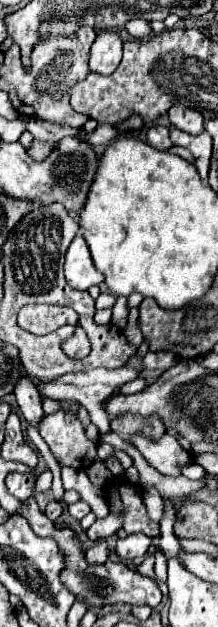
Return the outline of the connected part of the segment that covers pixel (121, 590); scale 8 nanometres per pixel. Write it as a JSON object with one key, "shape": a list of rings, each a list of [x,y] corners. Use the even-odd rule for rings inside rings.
{"shape":[[[25,500],[23,502],[23,506],[21,506],[21,510],[19,510],[19,514],[23,514],[27,520],[29,520],[29,524],[31,524],[31,528],[33,528],[33,532],[37,534],[37,536],[45,536],[45,538],[53,538],[55,542],[57,542],[57,546],[61,548],[61,552],[63,552],[63,560],[65,560],[65,568],[61,570],[61,582],[63,582],[63,586],[71,592],[71,594],[75,594],[79,600],[85,600],[85,604],[87,606],[91,606],[91,608],[103,608],[103,606],[107,606],[107,604],[131,604],[131,606],[135,606],[135,604],[147,604],[147,606],[157,606],[159,602],[161,602],[161,590],[159,590],[159,586],[151,580],[151,578],[147,578],[147,576],[141,576],[139,572],[133,572],[131,568],[127,568],[123,562],[113,562],[113,560],[107,560],[105,564],[89,564],[87,562],[87,558],[85,558],[85,552],[83,552],[83,544],[81,544],[81,540],[75,536],[75,532],[73,530],[69,530],[69,528],[65,528],[65,530],[61,530],[61,528],[57,528],[41,510],[39,510],[39,506],[37,506],[37,502],[33,502],[31,500],[31,504],[29,504],[29,500]]]}

